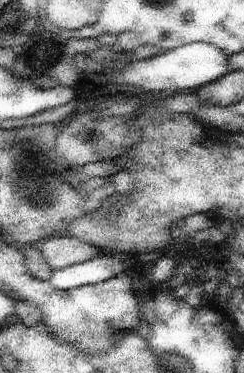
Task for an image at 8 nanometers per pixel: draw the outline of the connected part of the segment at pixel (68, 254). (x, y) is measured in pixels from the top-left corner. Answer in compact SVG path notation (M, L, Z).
M73 235L70 237L53 236L38 244L45 261L55 271L103 255L95 246L89 245Z

